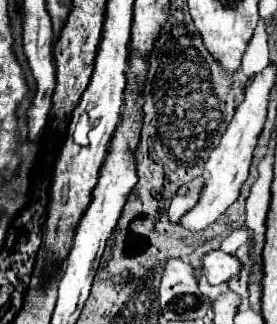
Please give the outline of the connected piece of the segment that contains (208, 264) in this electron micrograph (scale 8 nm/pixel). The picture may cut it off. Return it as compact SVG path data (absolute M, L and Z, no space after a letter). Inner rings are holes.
M221 249L209 251L203 257L203 277L211 283L211 285L221 285L225 281L229 281L231 277L235 277L241 269L241 263L237 257L223 253Z

